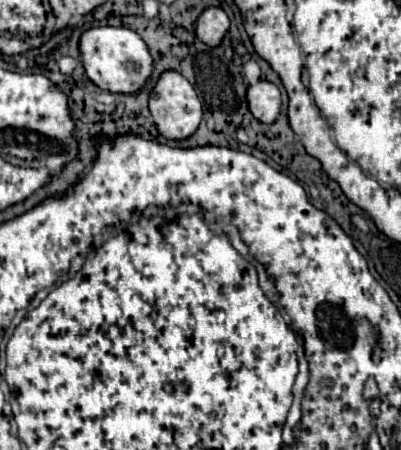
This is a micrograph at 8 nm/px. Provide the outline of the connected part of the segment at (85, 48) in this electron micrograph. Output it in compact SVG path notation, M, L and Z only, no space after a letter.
M95 26L79 36L79 52L85 74L101 90L135 94L151 76L153 60L145 42L129 28L123 26Z

